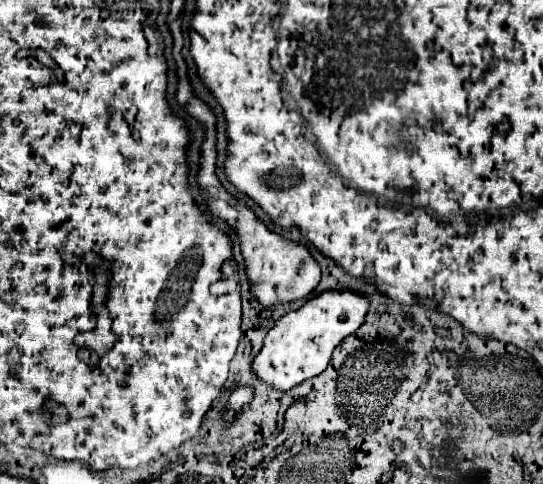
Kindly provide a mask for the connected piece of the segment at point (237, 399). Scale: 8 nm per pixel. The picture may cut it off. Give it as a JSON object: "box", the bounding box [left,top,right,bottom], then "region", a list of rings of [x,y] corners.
{"box":[225,387,251,421],"region":[[[237,387],[229,399],[227,411],[225,411],[225,419],[231,421],[247,403],[251,401],[251,389],[249,387]]]}

